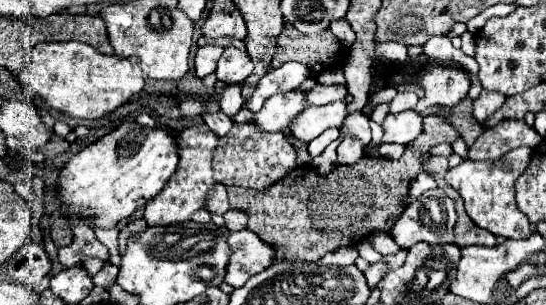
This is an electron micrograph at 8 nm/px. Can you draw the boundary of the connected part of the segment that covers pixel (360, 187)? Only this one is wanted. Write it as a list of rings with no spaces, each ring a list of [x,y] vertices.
[[[428,115],[424,117],[424,131],[418,139],[414,139],[410,145],[406,145],[404,155],[400,159],[386,159],[386,157],[362,157],[360,163],[352,165],[352,175],[338,175],[338,165],[328,173],[320,175],[316,169],[308,171],[306,167],[296,167],[290,175],[268,187],[266,191],[250,191],[240,187],[228,187],[228,199],[234,209],[248,211],[248,229],[254,231],[262,241],[270,243],[278,251],[278,261],[318,261],[326,253],[336,251],[340,247],[354,247],[360,241],[364,241],[370,233],[376,233],[388,225],[388,221],[394,217],[398,219],[400,213],[406,207],[406,197],[410,189],[412,177],[416,177],[422,171],[422,157],[428,155],[428,151],[438,143],[454,143],[458,137],[458,131],[454,125],[448,123],[446,117]]]

